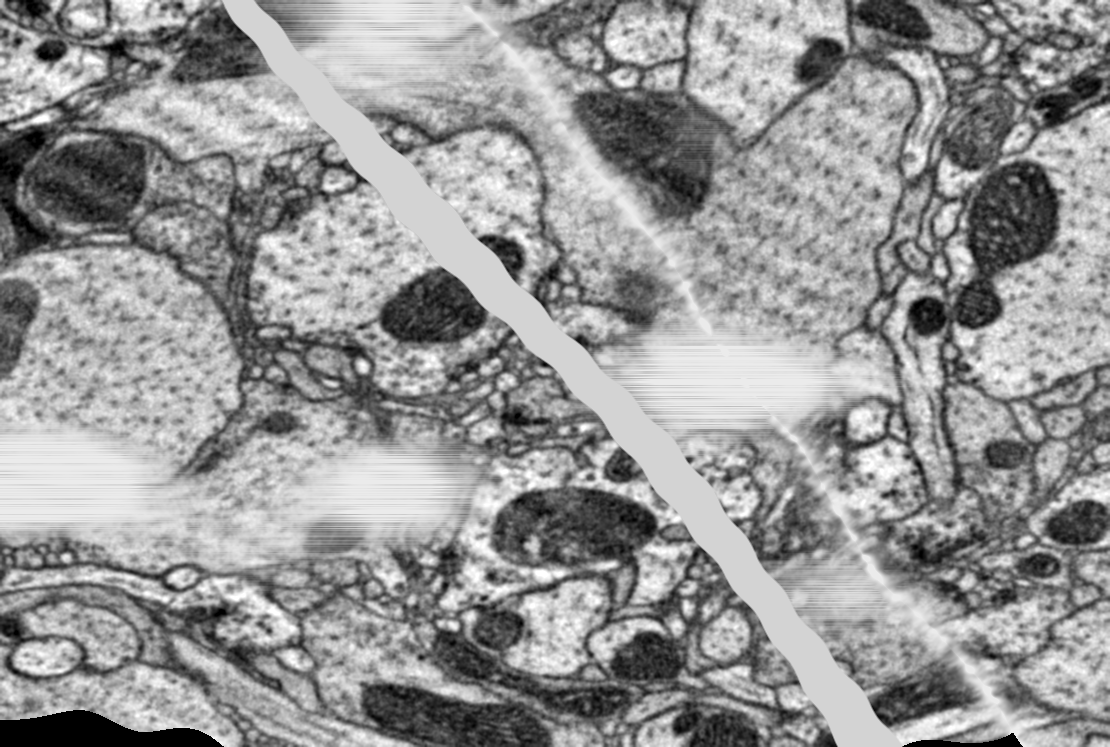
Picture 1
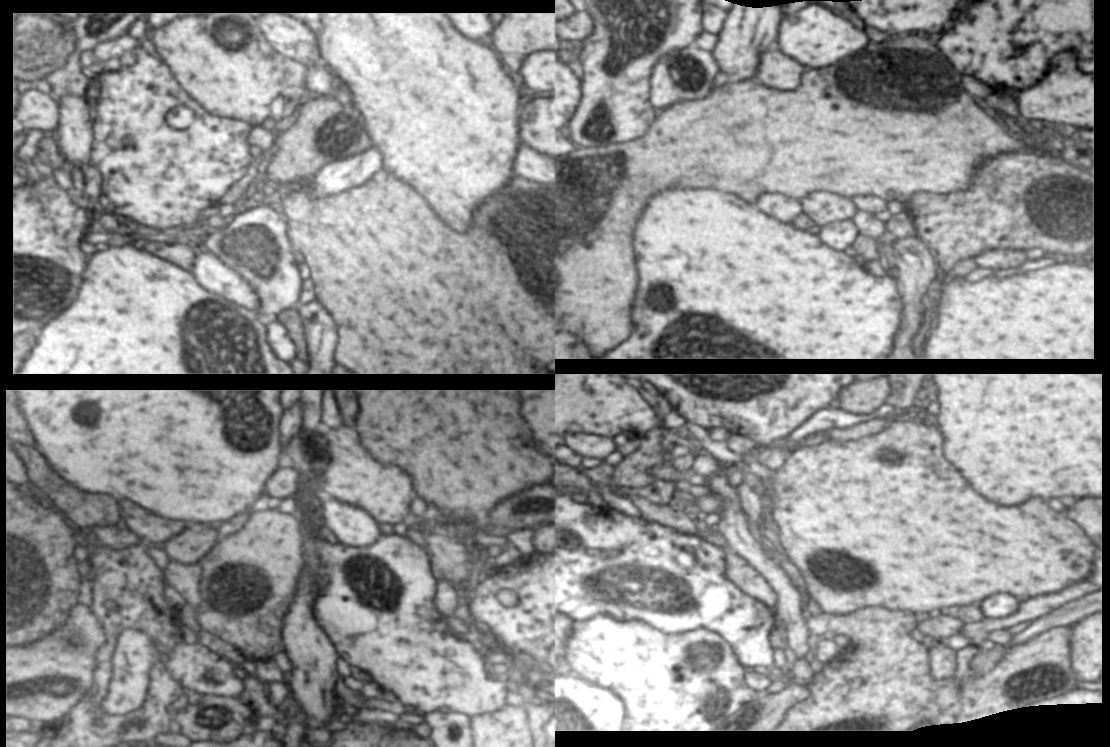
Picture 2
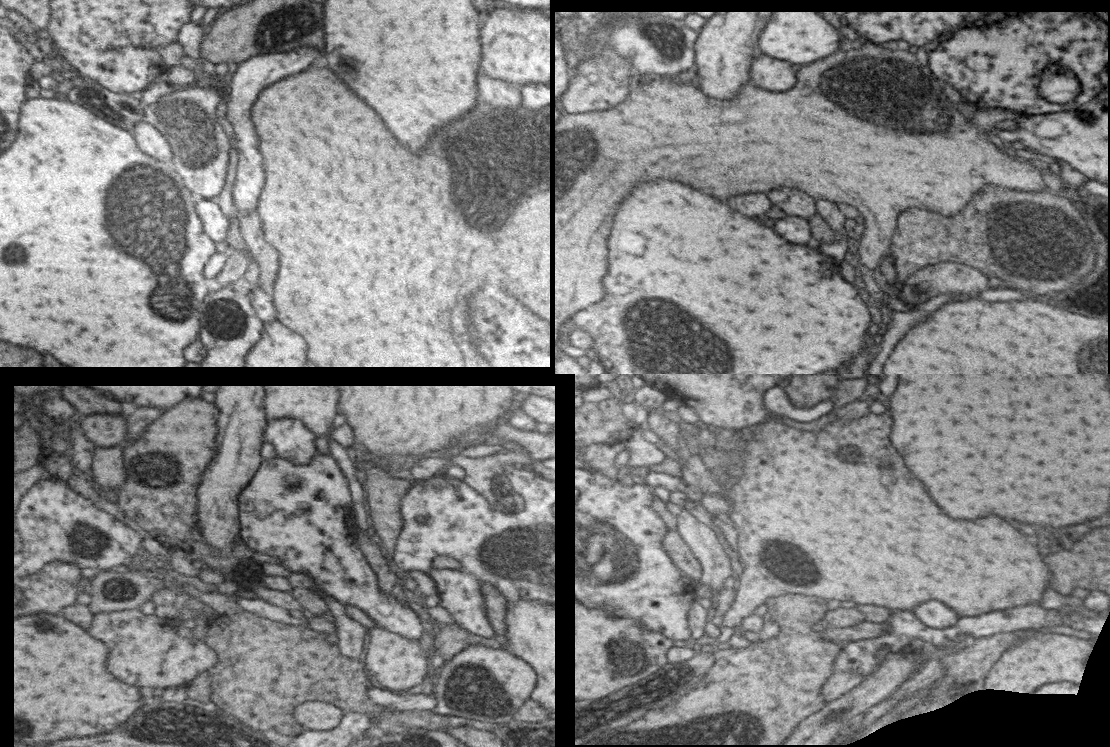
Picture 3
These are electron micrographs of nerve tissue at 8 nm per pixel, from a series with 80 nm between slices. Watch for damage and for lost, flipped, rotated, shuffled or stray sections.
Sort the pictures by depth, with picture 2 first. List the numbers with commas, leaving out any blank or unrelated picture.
2, 3, 1

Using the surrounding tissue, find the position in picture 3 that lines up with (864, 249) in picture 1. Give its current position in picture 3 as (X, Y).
(291, 256)

